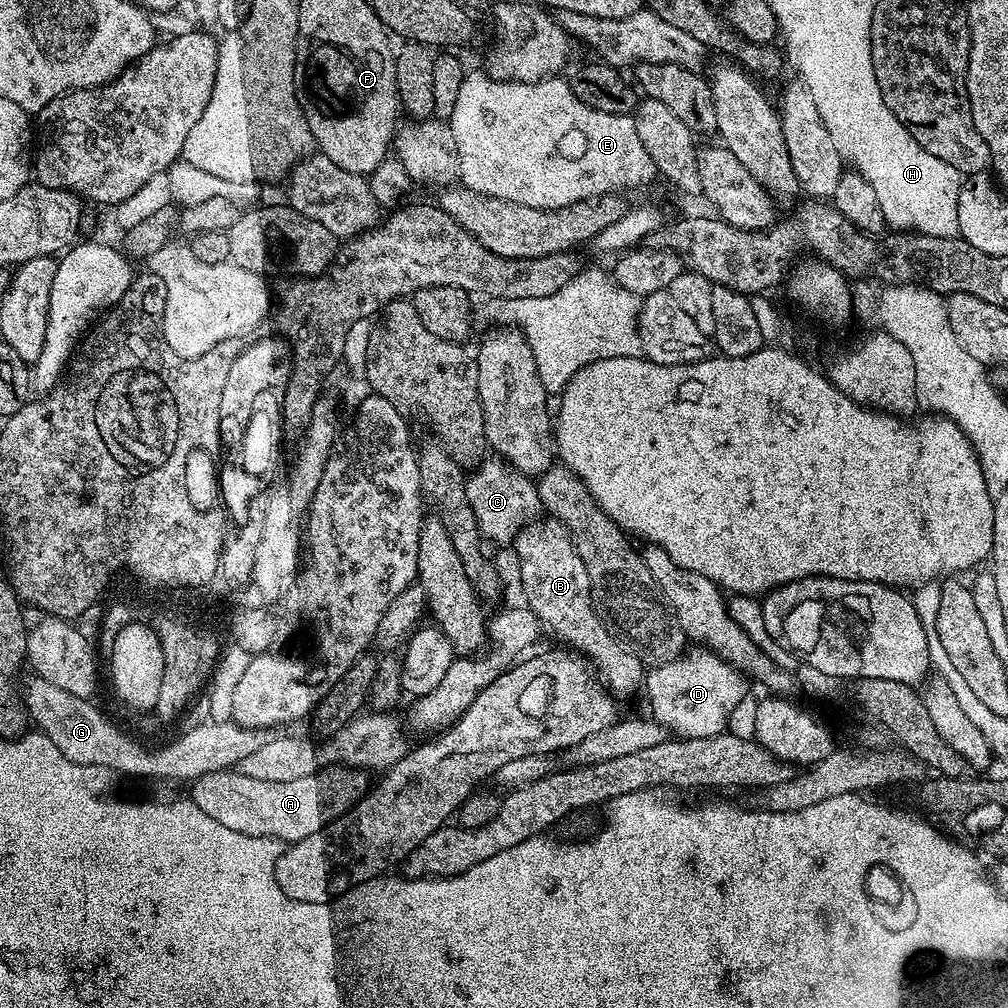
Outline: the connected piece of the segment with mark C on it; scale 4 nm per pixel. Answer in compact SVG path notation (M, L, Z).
M481 459L475 465L477 468L467 473L466 498L470 498L470 506L474 506L474 518L478 518L481 537L485 541L493 540L496 544L511 545L516 534L532 519L541 515L540 495L535 483L521 472L515 471L507 460L491 459Z

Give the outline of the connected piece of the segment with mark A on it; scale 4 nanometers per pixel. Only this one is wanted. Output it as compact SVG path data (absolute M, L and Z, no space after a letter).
M324 766L319 772L294 778L294 782L262 782L246 778L238 770L207 772L191 781L191 803L197 804L202 814L222 822L230 830L247 836L273 836L281 842L310 838L348 811L370 787L369 773L347 766Z

